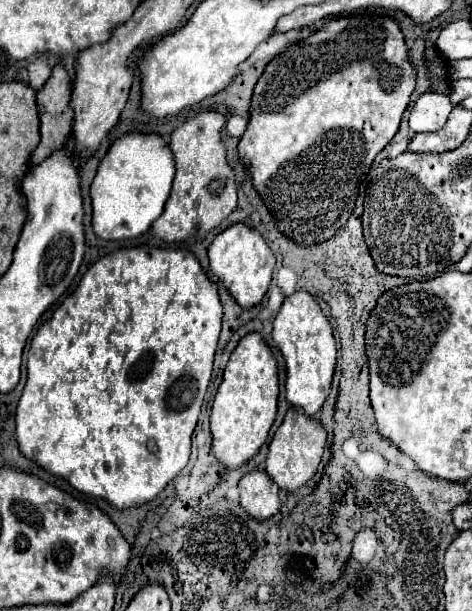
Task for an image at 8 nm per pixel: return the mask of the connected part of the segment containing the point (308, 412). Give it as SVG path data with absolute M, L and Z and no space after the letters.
M297 290L285 296L281 310L273 320L271 338L285 358L287 402L291 406L303 408L305 416L313 418L321 410L325 398L329 396L335 362L337 362L337 346L325 314L321 312L319 304L313 300L309 292Z

